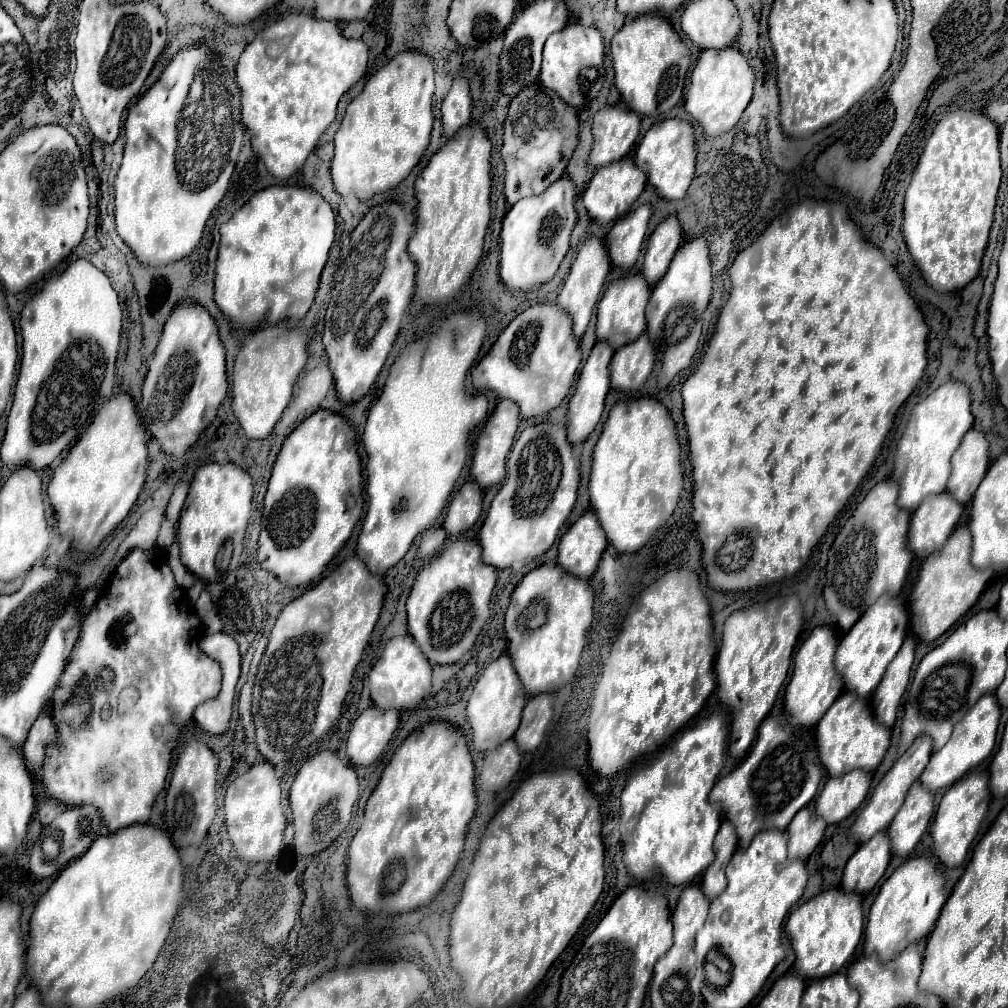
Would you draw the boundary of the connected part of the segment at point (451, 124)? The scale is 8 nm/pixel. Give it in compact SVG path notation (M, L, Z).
M456 76L450 92L442 100L442 124L446 136L454 136L458 128L470 122L470 106L472 98L470 98L468 80L464 76Z

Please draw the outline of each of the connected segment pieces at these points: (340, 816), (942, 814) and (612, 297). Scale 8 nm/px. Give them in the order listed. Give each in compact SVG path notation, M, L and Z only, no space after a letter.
M322 750L312 756L298 770L290 788L290 808L294 816L294 846L300 854L310 856L326 850L348 826L352 806L358 798L358 778L348 760L338 758L336 752Z
M966 774L962 780L958 780L940 800L936 816L934 816L934 824L932 824L932 838L934 838L934 852L938 856L938 860L948 866L948 868L956 868L966 860L968 848L974 842L974 838L978 836L980 824L986 818L988 812L988 804L990 804L990 792L988 792L988 776L986 774Z
M632 274L626 278L618 278L608 284L604 290L604 296L596 310L596 336L598 340L610 342L610 346L616 350L622 344L628 344L630 340L636 340L646 330L646 304L650 300L650 284L646 284L642 274Z

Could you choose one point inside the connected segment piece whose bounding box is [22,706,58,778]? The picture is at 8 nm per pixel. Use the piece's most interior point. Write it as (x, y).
(42, 734)

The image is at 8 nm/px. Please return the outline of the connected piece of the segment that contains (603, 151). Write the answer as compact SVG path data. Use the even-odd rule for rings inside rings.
M606 106L592 122L594 146L588 158L592 168L612 164L626 156L640 134L640 116L626 106Z

